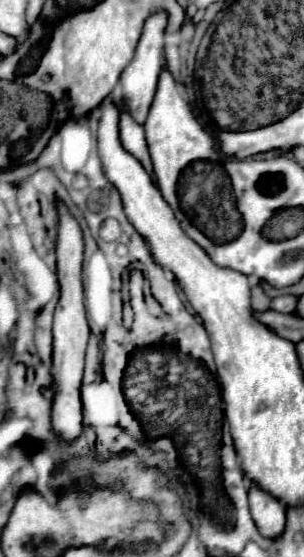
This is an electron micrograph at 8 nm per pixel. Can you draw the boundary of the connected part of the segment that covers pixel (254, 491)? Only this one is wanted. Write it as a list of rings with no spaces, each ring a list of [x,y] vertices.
[[[250,485],[248,497],[250,497],[252,519],[258,527],[258,531],[262,533],[262,537],[266,537],[270,541],[280,537],[284,533],[284,525],[286,525],[286,509],[282,507],[282,503],[278,499],[274,499],[272,495],[264,493],[258,485]]]

